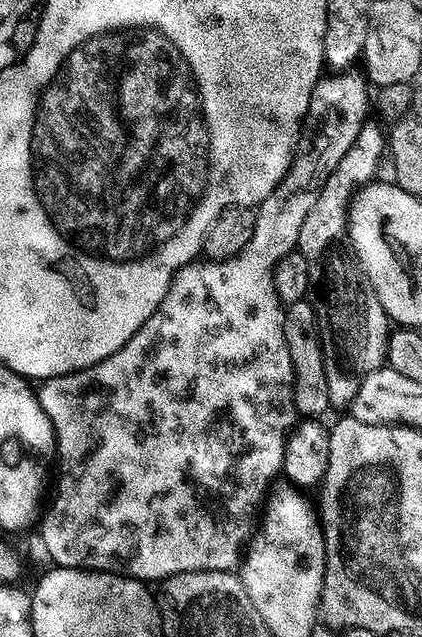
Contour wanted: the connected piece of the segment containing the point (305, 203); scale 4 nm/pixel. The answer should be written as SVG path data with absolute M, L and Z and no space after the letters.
M335 71L330 74L332 77L320 76L313 87L313 95L303 117L291 166L287 168L279 186L265 200L259 202L255 209L253 239L245 243L243 250L236 257L224 261L204 260L203 265L192 263L178 269L157 311L149 315L149 319L131 336L125 347L113 351L113 355L109 355L92 369L46 378L40 384L43 386L37 389L41 407L45 415L49 415L49 423L55 432L57 473L59 469L59 482L55 485L55 502L48 513L46 510L42 514L37 530L39 529L39 537L43 540L44 551L55 560L52 562L58 568L94 569L101 573L121 573L125 577L133 577L144 583L161 583L167 577L185 571L231 571L240 564L241 554L252 536L253 526L257 521L257 510L264 504L272 488L271 480L277 475L280 476L287 435L297 421L291 360L289 349L285 347L283 330L285 306L273 287L273 271L282 257L292 253L298 246L301 223L305 223L305 215L309 215L313 203L317 203L317 195L325 187L329 175L333 175L337 163L341 163L345 151L353 147L353 139L357 139L361 127L368 124L369 82L362 72L353 72Z

